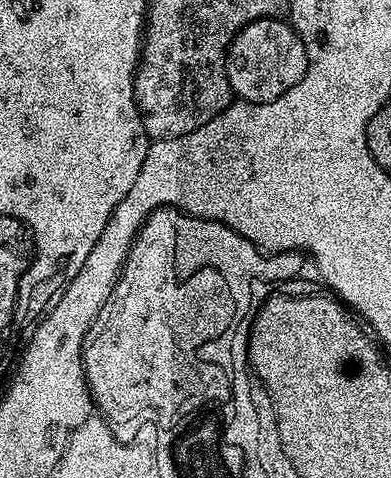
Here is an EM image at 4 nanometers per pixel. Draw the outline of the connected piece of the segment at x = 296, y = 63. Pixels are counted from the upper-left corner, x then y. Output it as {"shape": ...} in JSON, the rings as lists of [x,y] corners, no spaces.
{"shape":[[[281,18],[250,22],[227,50],[226,74],[232,93],[249,103],[269,103],[293,88],[308,70],[308,52],[293,26]]]}

